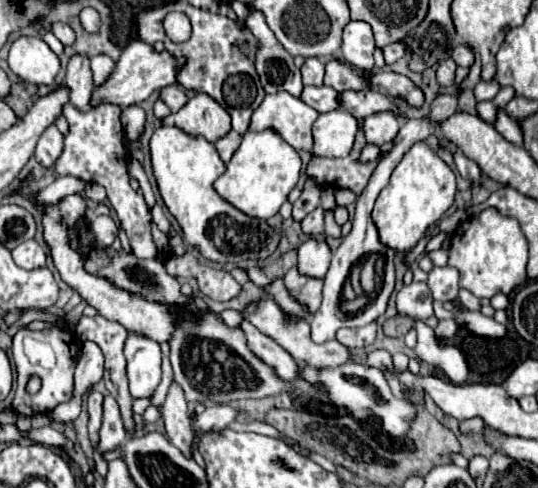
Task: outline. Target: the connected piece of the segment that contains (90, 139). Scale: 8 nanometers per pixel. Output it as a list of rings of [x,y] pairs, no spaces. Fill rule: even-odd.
[[[97,103],[89,113],[79,113],[75,107],[63,107],[63,117],[69,123],[69,133],[65,135],[65,147],[59,155],[55,169],[59,175],[73,175],[87,183],[99,183],[107,189],[107,199],[111,201],[113,209],[117,211],[117,217],[121,221],[121,227],[125,229],[133,253],[141,259],[153,259],[155,257],[155,243],[151,237],[151,225],[153,215],[149,215],[149,205],[141,195],[137,195],[129,185],[127,175],[127,147],[125,147],[125,135],[119,121],[121,107],[111,103]]]

